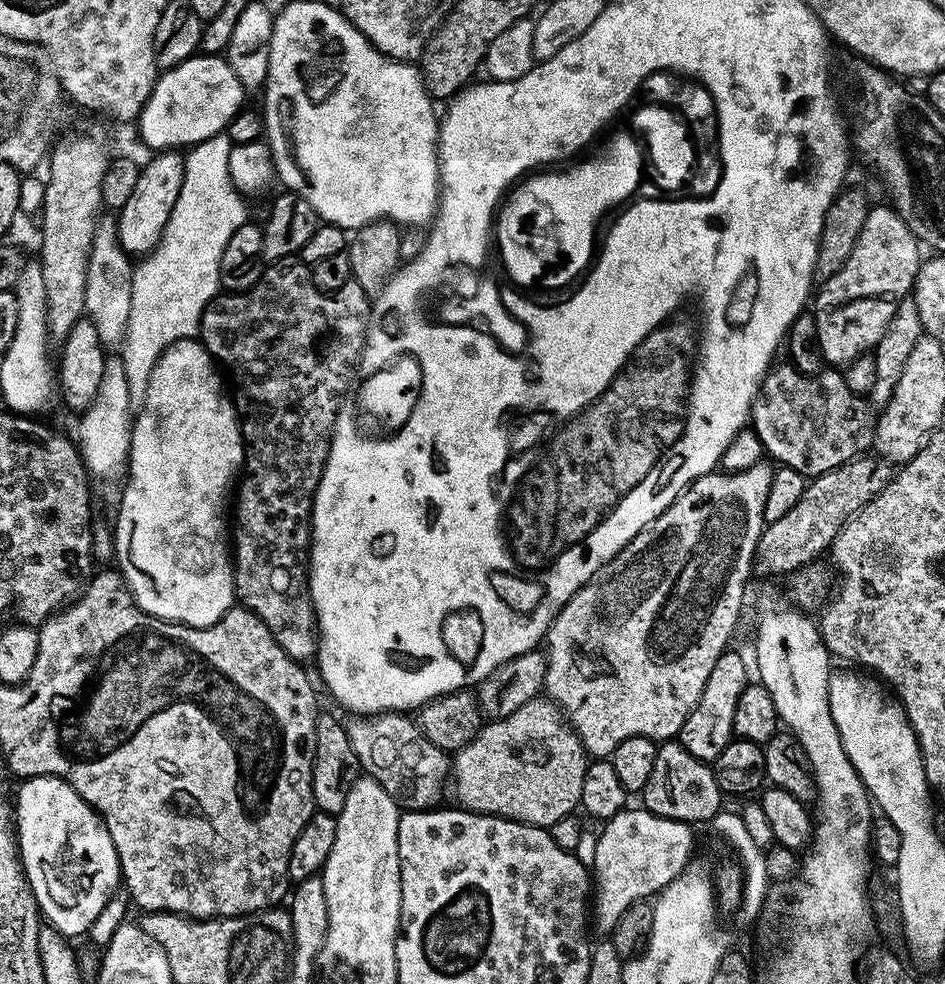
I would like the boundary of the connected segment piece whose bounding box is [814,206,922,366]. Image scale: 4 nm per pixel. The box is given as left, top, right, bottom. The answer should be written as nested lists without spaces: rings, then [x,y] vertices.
[[[869,207],[866,226],[862,226],[862,234],[858,234],[850,258],[846,258],[846,266],[834,278],[823,281],[820,293],[819,288],[815,293],[818,342],[829,365],[847,366],[851,360],[871,353],[898,306],[913,291],[922,255],[908,229],[909,221],[892,208]]]

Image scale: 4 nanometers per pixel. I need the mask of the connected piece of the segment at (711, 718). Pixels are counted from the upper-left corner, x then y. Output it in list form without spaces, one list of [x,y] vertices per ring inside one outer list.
[[[733,650],[725,651],[723,656],[714,662],[714,668],[710,670],[710,676],[700,694],[700,701],[696,703],[690,715],[686,718],[680,730],[678,742],[694,758],[705,762],[714,762],[718,754],[733,739],[732,723],[736,718],[736,705],[741,692],[750,683],[748,668],[744,660]]]

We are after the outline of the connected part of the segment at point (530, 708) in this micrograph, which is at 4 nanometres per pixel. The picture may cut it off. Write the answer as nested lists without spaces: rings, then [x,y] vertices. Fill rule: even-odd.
[[[537,698],[526,702],[506,718],[485,723],[472,741],[455,753],[450,764],[450,781],[456,787],[455,803],[461,809],[552,830],[559,820],[566,819],[578,808],[589,763],[589,757],[561,713],[547,699]]]

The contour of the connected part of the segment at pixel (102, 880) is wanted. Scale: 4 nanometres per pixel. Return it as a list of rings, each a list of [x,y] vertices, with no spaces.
[[[59,775],[36,776],[32,779],[25,779],[20,786],[20,793],[14,796],[14,833],[18,841],[20,867],[24,869],[24,876],[28,879],[28,884],[32,887],[33,893],[37,898],[37,906],[40,908],[41,917],[65,938],[73,938],[72,936],[80,935],[83,937],[85,933],[89,931],[94,920],[98,918],[98,914],[102,913],[103,907],[106,906],[108,900],[118,892],[122,884],[120,859],[114,850],[114,842],[106,830],[104,821],[97,816],[96,809],[86,803],[85,800],[68,785],[67,779],[61,778]]]

